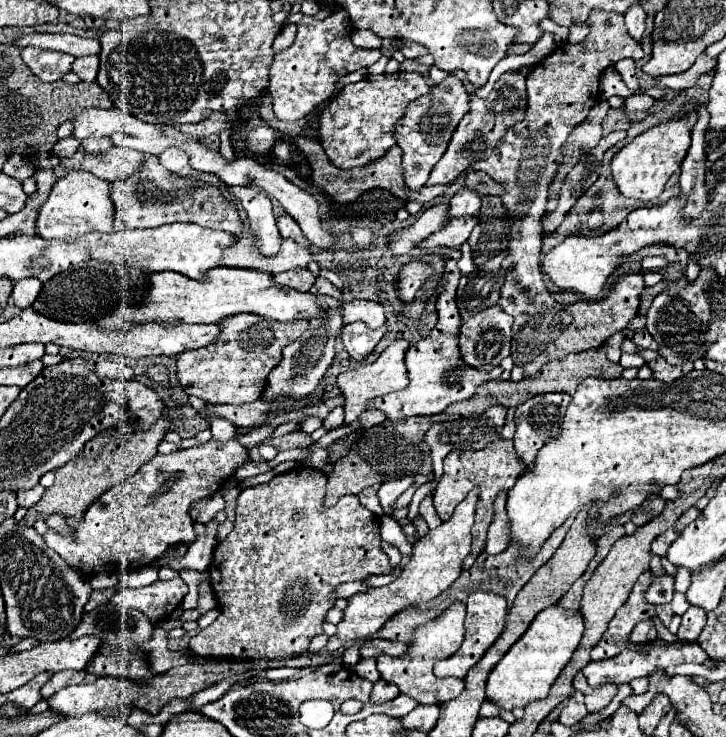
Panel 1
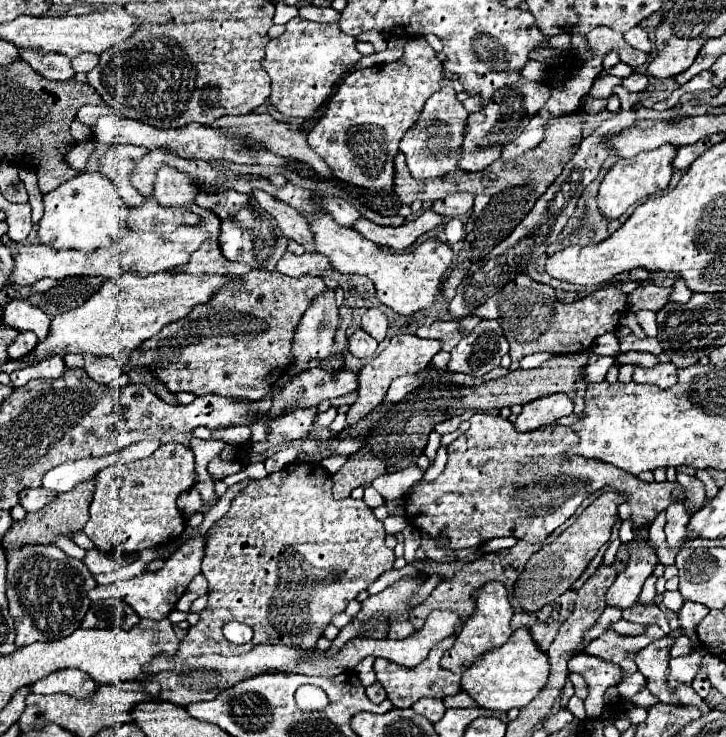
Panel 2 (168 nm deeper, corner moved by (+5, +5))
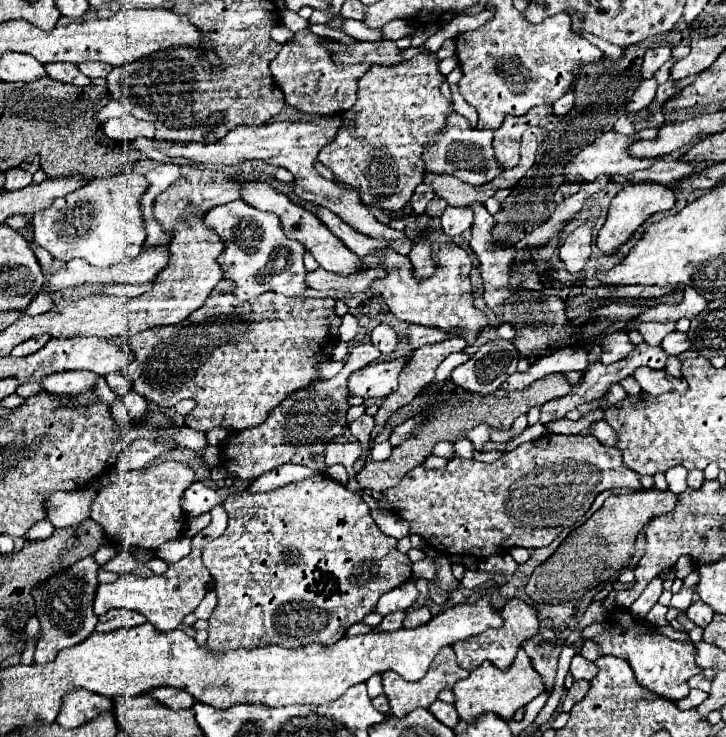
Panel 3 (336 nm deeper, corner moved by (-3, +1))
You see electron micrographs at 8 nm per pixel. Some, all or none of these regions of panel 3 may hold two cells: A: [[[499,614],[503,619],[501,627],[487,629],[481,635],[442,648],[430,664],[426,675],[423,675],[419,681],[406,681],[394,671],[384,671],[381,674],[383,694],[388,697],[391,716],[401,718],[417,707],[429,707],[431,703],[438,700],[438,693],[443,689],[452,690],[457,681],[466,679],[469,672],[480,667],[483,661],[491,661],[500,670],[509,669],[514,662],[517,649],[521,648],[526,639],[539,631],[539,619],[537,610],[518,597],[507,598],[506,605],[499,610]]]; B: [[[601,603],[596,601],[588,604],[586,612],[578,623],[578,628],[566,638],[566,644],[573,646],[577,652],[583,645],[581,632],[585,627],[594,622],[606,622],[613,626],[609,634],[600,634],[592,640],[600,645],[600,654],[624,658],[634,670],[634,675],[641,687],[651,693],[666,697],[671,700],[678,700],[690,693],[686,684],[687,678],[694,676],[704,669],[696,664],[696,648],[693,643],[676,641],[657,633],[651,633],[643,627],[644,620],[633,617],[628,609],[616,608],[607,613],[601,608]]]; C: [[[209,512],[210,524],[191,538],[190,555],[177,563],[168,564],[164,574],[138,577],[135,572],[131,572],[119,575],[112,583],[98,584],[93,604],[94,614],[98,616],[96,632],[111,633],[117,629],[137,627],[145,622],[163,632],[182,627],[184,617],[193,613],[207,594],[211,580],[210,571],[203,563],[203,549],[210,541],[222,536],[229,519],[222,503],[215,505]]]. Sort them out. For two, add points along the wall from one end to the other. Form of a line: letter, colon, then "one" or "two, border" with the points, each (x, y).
A: two, border (452, 646), (451, 649), (457, 664), (468, 672)
B: one
C: two, border (98, 616), (109, 608), (121, 607), (139, 612), (147, 621)

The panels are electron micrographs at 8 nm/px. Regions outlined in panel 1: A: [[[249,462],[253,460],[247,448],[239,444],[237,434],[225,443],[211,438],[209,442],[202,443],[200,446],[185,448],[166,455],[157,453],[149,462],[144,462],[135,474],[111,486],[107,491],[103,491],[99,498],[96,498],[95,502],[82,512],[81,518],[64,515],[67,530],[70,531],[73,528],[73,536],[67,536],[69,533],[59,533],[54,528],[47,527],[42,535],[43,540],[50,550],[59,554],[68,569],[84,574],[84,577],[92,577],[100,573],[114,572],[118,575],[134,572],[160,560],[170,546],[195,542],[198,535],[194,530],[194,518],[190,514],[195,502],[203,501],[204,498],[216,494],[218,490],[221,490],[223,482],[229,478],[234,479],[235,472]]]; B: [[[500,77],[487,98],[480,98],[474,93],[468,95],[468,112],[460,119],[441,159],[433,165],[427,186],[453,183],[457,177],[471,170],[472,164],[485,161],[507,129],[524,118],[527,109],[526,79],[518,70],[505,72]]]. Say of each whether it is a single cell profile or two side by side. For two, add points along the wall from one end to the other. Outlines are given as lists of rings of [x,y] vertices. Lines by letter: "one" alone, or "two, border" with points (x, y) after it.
A: one
B: one

